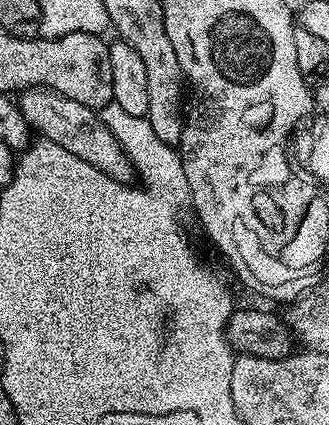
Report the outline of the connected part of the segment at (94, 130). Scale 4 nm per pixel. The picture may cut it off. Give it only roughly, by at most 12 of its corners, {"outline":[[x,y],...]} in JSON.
{"outline":[[23,91],[30,132],[132,184],[133,162],[94,108]]}

